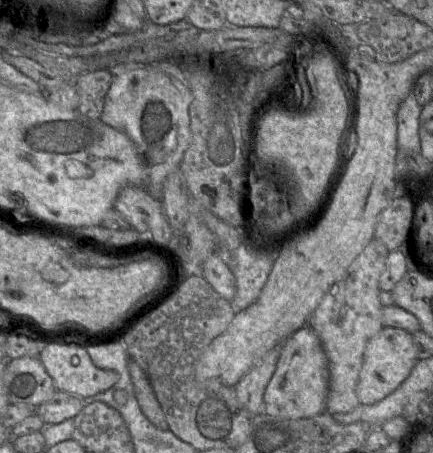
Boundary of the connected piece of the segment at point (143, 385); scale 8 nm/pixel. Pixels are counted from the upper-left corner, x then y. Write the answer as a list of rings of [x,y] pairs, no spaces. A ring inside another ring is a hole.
[[[129,358],[128,365],[134,395],[144,416],[157,428],[169,430],[161,406],[143,369]]]

